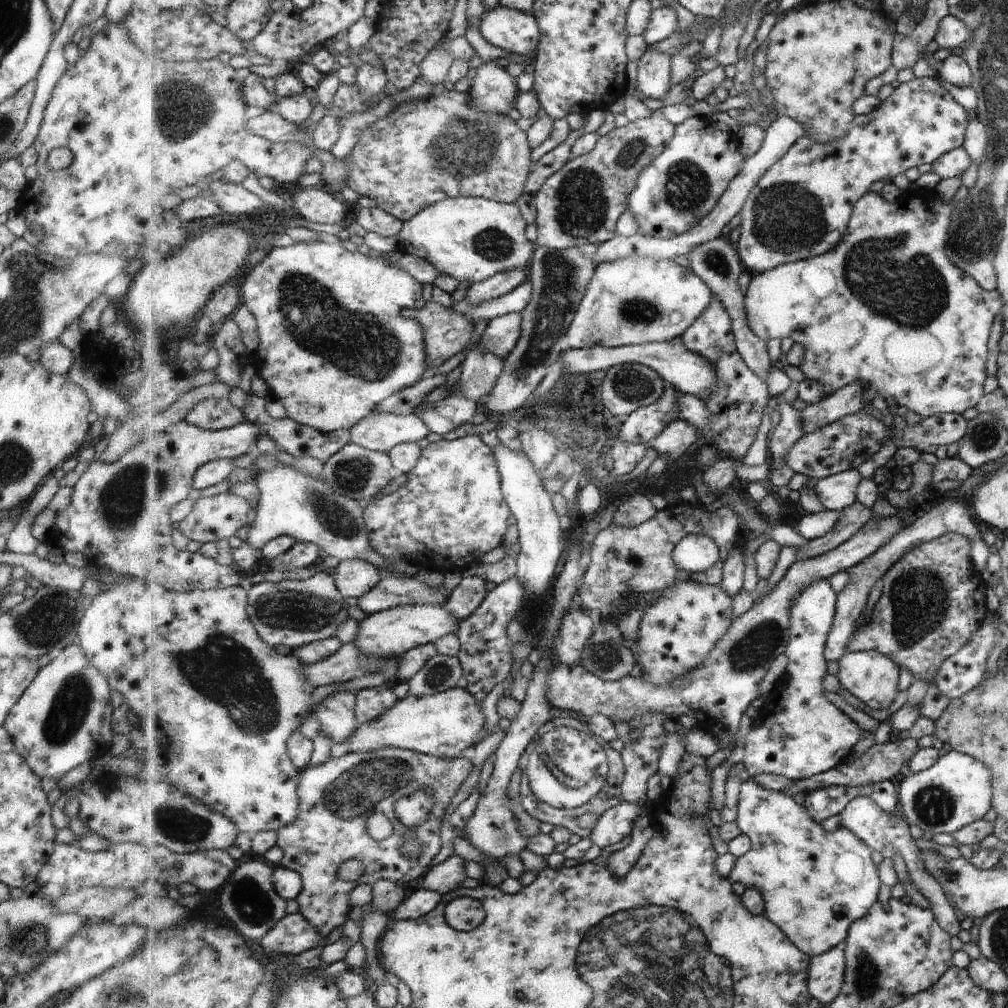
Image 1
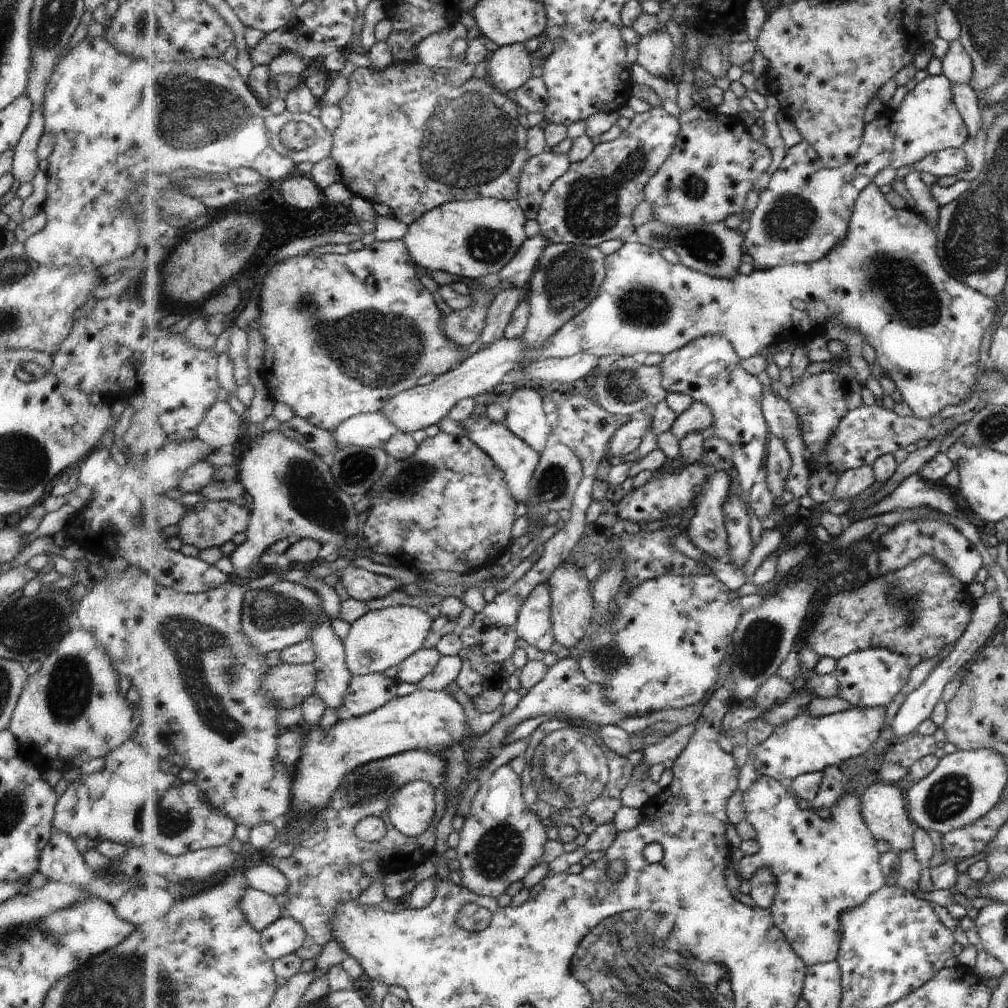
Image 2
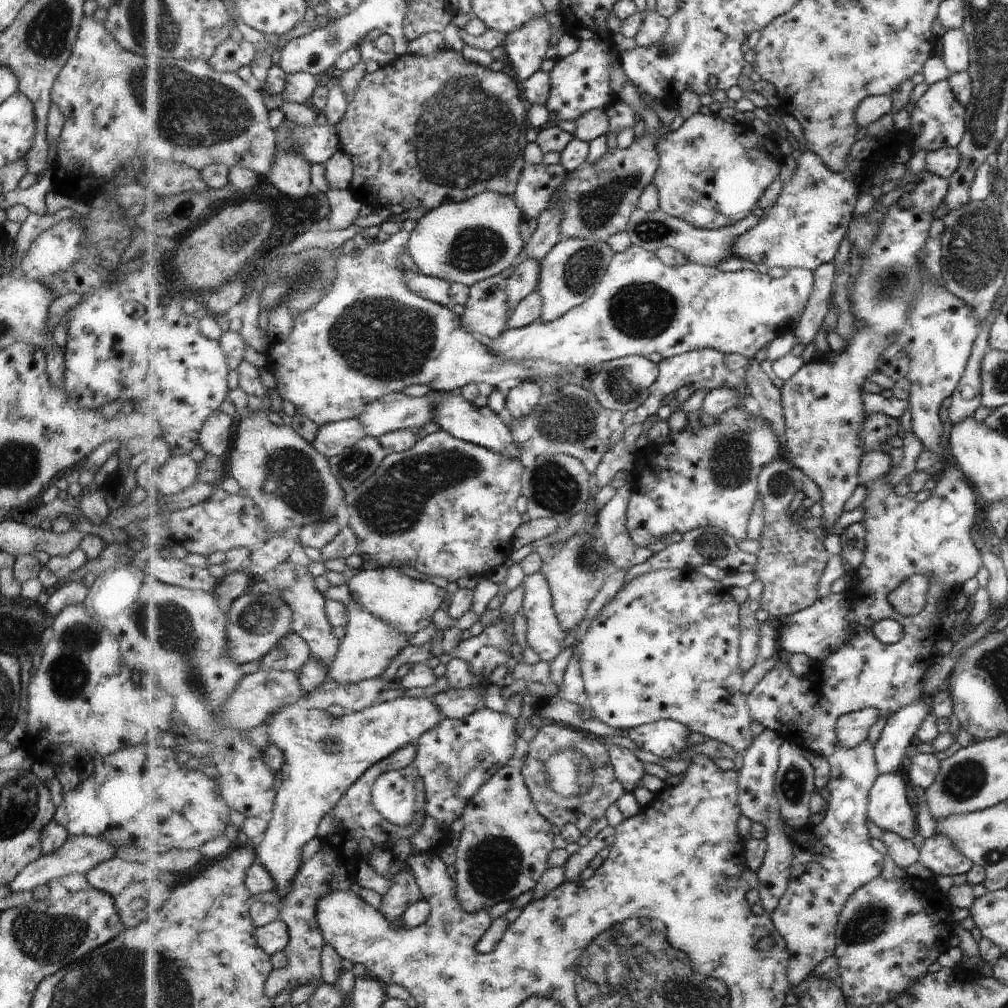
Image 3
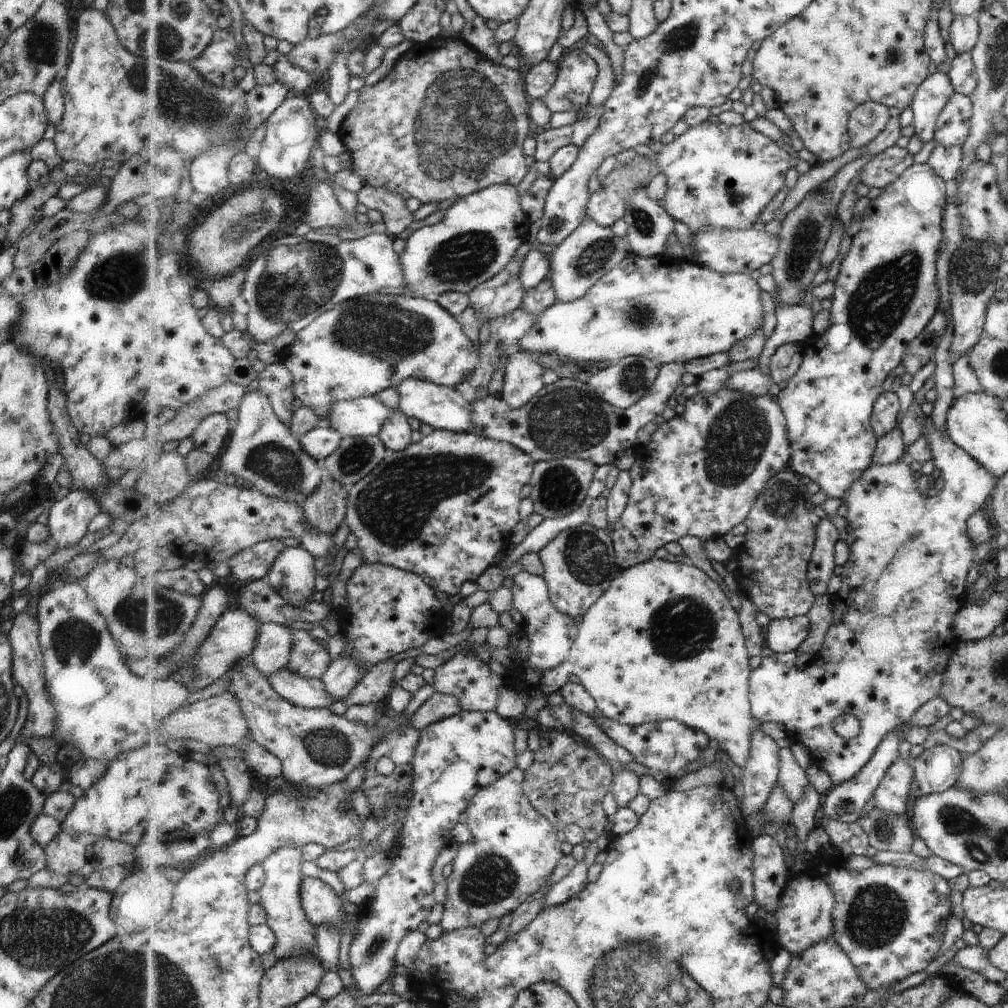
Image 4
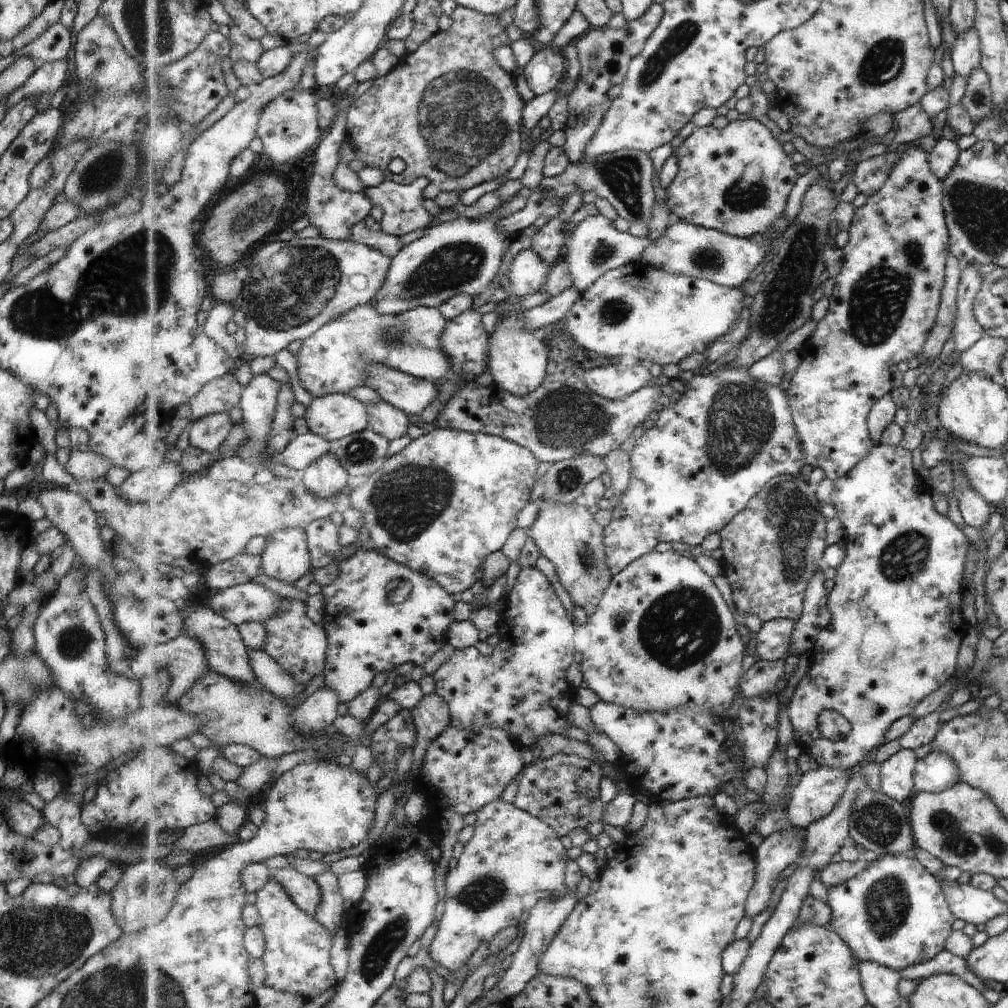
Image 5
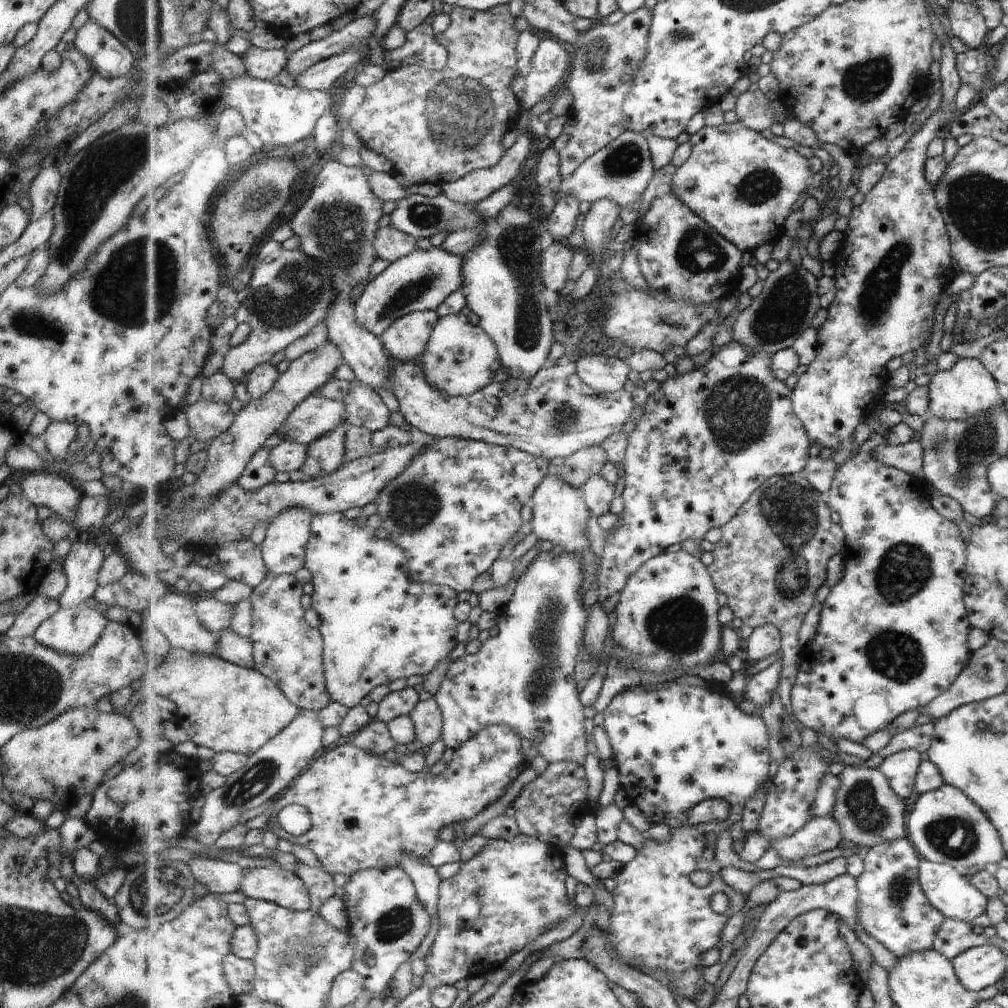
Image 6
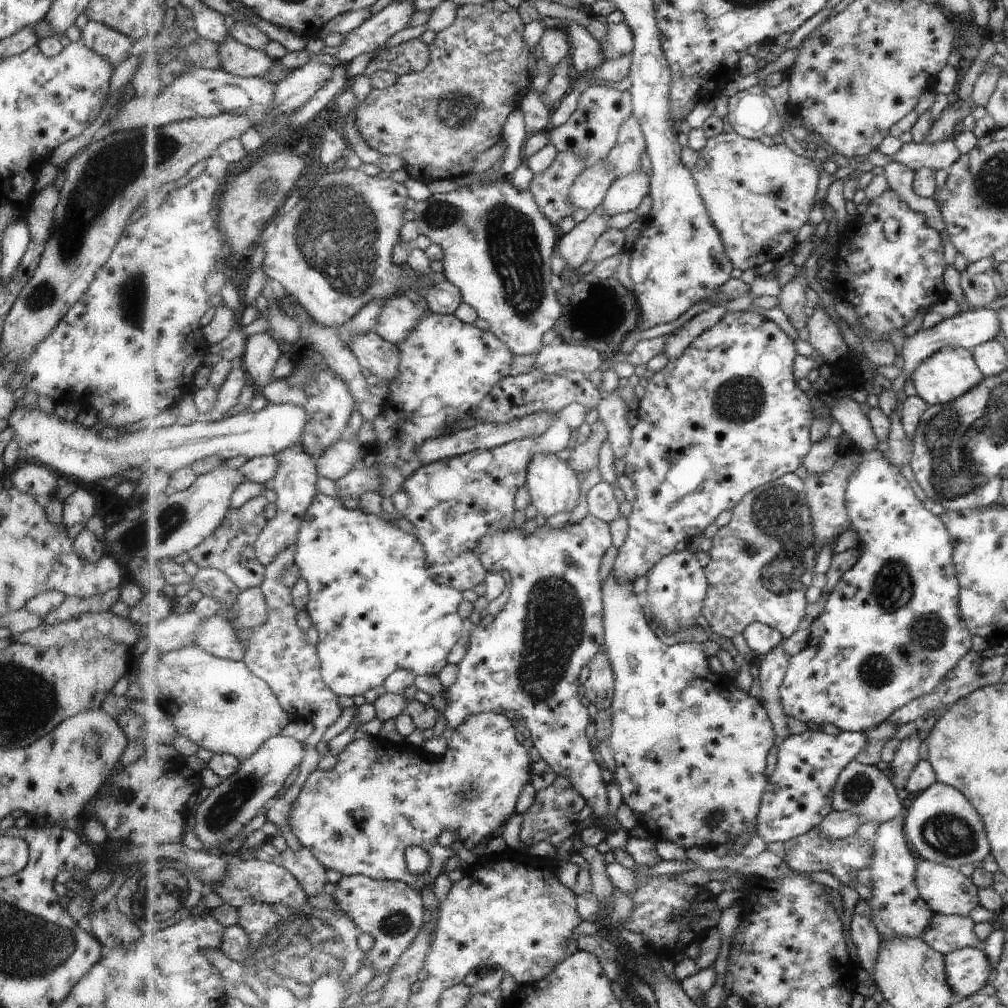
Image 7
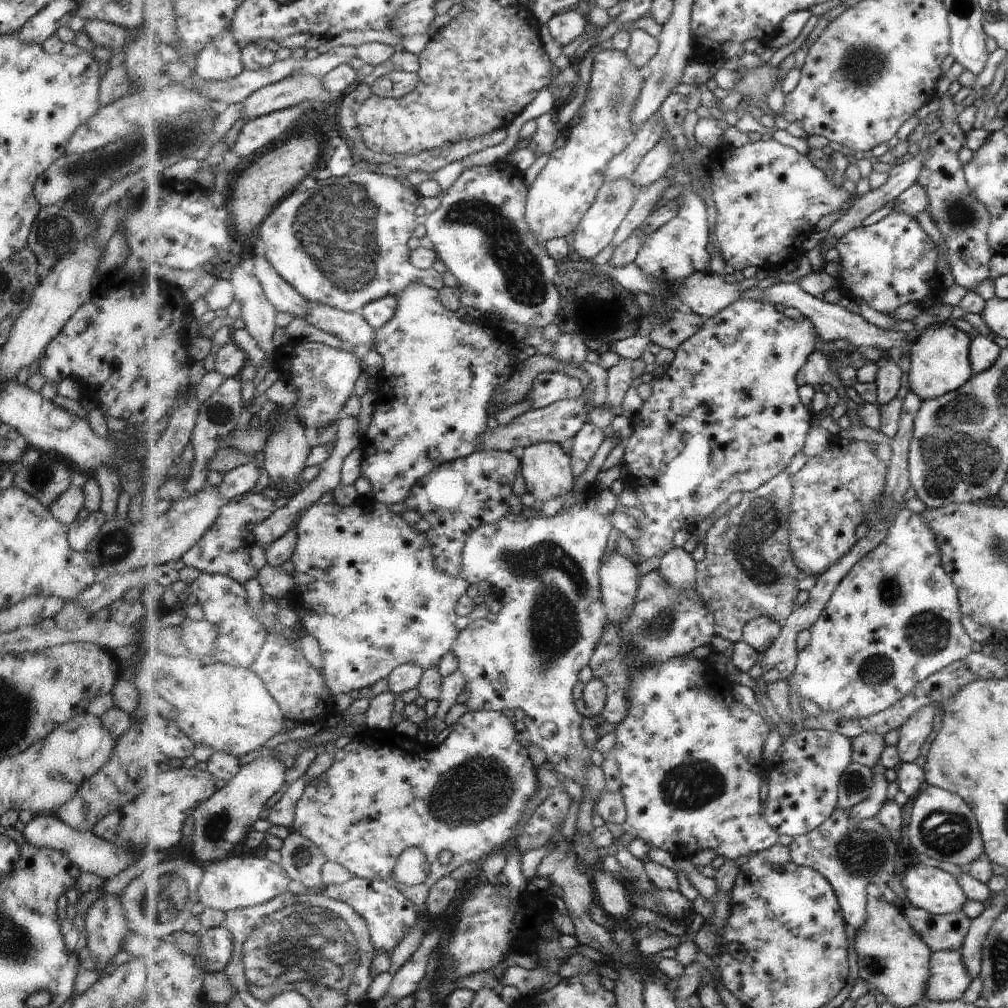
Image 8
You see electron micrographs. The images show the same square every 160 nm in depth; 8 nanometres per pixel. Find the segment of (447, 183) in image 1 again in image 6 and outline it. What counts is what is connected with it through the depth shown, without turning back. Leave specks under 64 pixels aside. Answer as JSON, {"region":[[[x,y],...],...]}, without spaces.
{"region":[[[508,3],[484,11],[454,7],[448,27],[436,34],[436,41],[447,52],[446,65],[437,71],[417,66],[388,70],[381,82],[366,87],[363,104],[350,118],[351,130],[366,147],[394,164],[395,174],[403,177],[407,187],[429,183],[438,190],[443,183],[499,165],[506,150],[501,144],[503,134],[515,127],[523,110],[523,102],[512,87],[518,73],[520,34]]]}

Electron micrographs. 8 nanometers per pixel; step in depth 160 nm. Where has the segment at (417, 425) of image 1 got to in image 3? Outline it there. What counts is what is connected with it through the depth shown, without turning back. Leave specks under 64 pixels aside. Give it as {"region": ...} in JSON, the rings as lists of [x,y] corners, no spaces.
{"region":[[[359,418],[338,421],[321,426],[312,446],[315,446],[317,451],[331,460],[339,454],[343,454],[347,448],[355,446],[359,440],[367,438],[369,434],[365,434],[365,432],[367,430],[359,422]]]}

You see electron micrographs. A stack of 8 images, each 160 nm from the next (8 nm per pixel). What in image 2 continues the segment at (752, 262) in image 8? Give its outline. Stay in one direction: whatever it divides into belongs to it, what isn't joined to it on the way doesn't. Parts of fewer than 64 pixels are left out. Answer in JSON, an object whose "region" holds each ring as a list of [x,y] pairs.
{"region":[[[695,108],[680,120],[680,140],[671,157],[645,186],[645,200],[653,204],[653,214],[669,226],[721,223],[731,214],[739,218],[747,204],[747,194],[771,166],[771,150],[753,140],[739,117],[723,116],[713,108]]]}

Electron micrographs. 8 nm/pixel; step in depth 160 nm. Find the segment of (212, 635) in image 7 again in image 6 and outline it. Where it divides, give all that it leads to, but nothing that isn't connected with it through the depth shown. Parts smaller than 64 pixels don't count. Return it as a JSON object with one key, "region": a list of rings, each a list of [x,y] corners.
{"region":[[[232,628],[221,632],[218,652],[221,658],[230,663],[250,669],[256,665],[253,642],[250,638],[237,634]]]}

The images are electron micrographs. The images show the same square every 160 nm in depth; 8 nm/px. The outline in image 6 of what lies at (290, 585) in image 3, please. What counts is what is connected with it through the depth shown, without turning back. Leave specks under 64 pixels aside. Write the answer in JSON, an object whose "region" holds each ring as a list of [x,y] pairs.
{"region":[[[292,506],[279,513],[268,524],[266,535],[259,545],[268,572],[276,575],[293,575],[305,568],[307,545],[313,533],[312,512],[304,506]]]}

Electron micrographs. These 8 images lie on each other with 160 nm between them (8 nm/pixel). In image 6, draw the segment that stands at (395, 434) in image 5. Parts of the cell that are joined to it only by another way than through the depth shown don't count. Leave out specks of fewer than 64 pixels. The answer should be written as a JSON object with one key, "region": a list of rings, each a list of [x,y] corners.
{"region":[[[355,378],[351,381],[350,391],[343,399],[348,408],[348,423],[365,427],[373,432],[385,428],[389,424],[391,411],[381,400],[374,388]]]}

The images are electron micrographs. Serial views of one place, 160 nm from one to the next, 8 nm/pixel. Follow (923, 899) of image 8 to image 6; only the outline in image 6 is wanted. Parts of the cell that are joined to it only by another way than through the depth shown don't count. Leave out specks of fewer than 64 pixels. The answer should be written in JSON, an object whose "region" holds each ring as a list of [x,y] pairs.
{"region":[[[922,859],[920,864],[920,883],[929,900],[944,915],[945,919],[969,922],[972,918],[982,915],[985,912],[988,899],[972,883],[967,882],[958,870],[952,866]]]}

